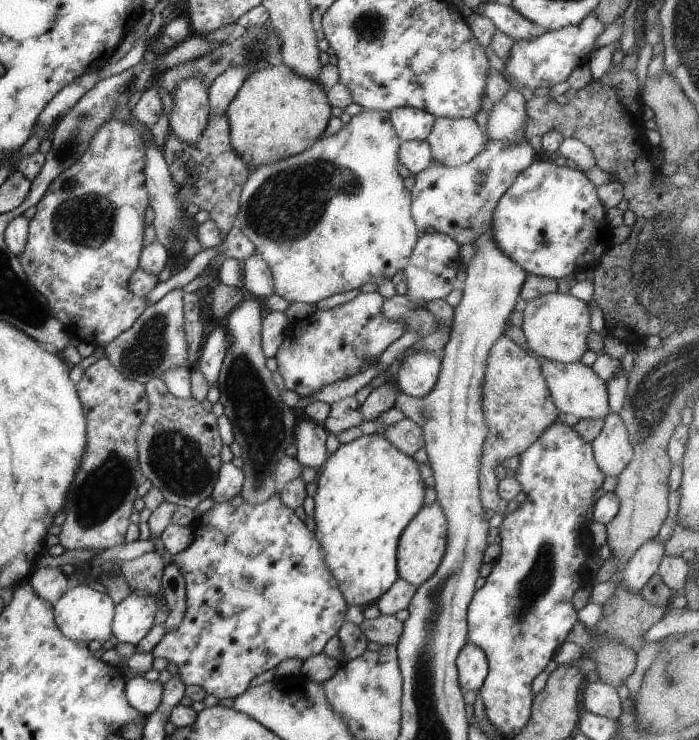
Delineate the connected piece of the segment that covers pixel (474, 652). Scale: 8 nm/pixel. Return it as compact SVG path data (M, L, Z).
M465 643L457 652L455 668L458 672L458 682L462 692L478 691L488 673L485 653L479 646Z

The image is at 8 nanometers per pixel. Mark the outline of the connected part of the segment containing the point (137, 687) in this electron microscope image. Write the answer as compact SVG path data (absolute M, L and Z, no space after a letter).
M137 675L125 681L123 694L131 708L135 708L143 716L149 716L161 702L162 681L156 679L149 682Z

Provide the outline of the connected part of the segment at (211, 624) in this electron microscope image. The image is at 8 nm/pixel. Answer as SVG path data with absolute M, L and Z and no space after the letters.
M280 493L273 494L260 502L259 504L247 504L242 502L236 507L229 503L213 505L200 515L195 515L192 522L193 540L191 544L170 556L170 562L173 562L179 572L183 574L185 580L185 612L181 622L177 624L177 628L173 628L171 632L166 632L152 649L153 658L166 658L169 662L173 662L177 666L179 678L184 685L195 684L201 686L206 694L213 694L218 699L235 698L238 694L245 692L257 674L273 668L285 660L285 658L299 658L304 661L310 656L321 653L325 642L332 636L337 634L339 627L343 624L345 618L346 604L339 592L337 582L333 581L333 576L329 574L329 570L323 564L323 556L321 556L321 546L319 546L315 536L306 527L296 515L295 511L287 506L283 506L280 499Z

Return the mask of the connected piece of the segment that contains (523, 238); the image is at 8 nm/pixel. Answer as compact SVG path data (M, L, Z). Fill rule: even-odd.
M538 157L525 170L517 174L513 184L497 201L488 229L497 248L505 256L509 256L509 260L519 264L528 275L556 281L579 270L592 268L601 255L610 248L611 230L605 216L605 208L597 196L596 186L577 169L542 162Z

